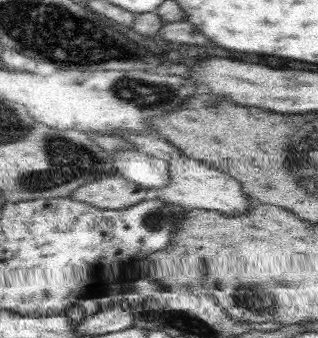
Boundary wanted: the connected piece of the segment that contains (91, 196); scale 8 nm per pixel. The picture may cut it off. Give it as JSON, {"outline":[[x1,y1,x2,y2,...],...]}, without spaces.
{"outline":[[104,174,97,180,78,187,68,197,94,208,120,210,147,199,148,190,120,175]]}

